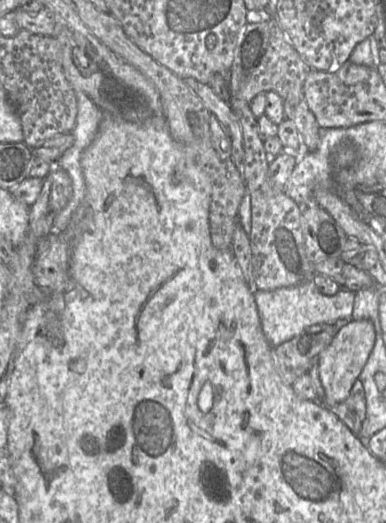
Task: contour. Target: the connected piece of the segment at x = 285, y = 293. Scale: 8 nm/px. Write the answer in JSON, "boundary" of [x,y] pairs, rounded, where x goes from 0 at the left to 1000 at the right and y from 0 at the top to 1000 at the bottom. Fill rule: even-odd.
{"boundary":[[[803,537],[707,556],[663,554],[658,556],[658,570],[681,639],[692,652],[712,663],[762,646],[808,621],[907,612],[920,558],[883,551],[873,562],[850,566],[829,560]]]}

